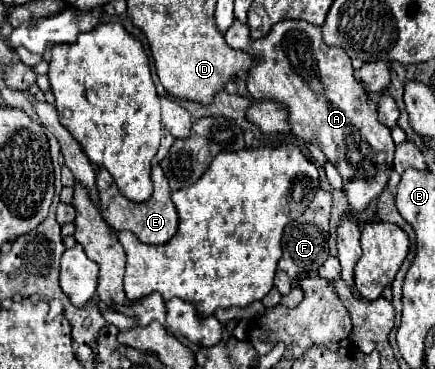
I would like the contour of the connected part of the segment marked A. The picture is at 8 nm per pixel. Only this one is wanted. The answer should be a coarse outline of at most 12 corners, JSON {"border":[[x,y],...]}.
{"border":[[282,20],[230,48],[254,100],[288,110],[346,180],[350,214],[388,184],[396,144],[320,28]]}

